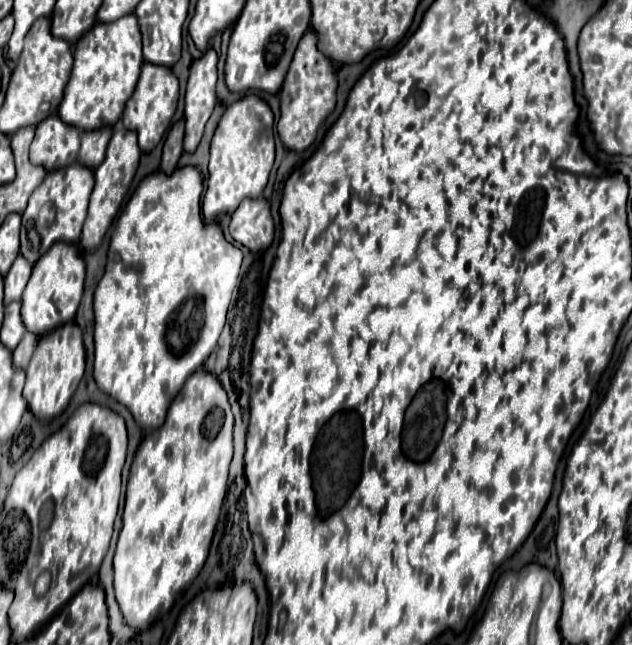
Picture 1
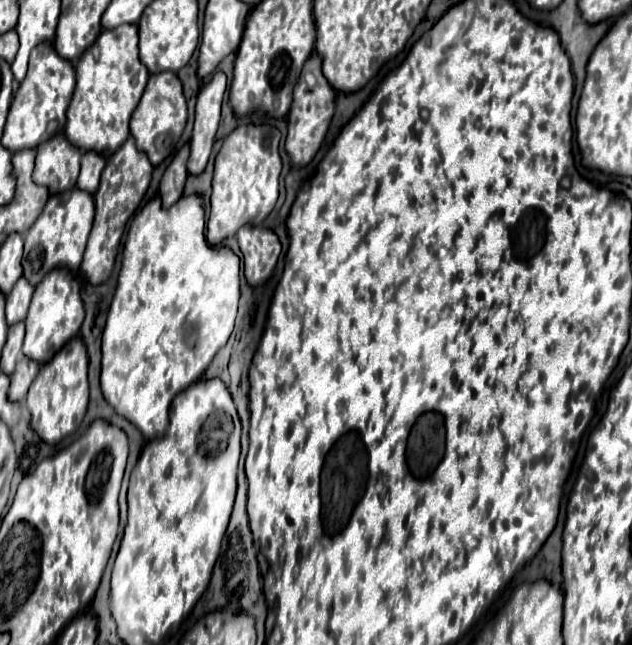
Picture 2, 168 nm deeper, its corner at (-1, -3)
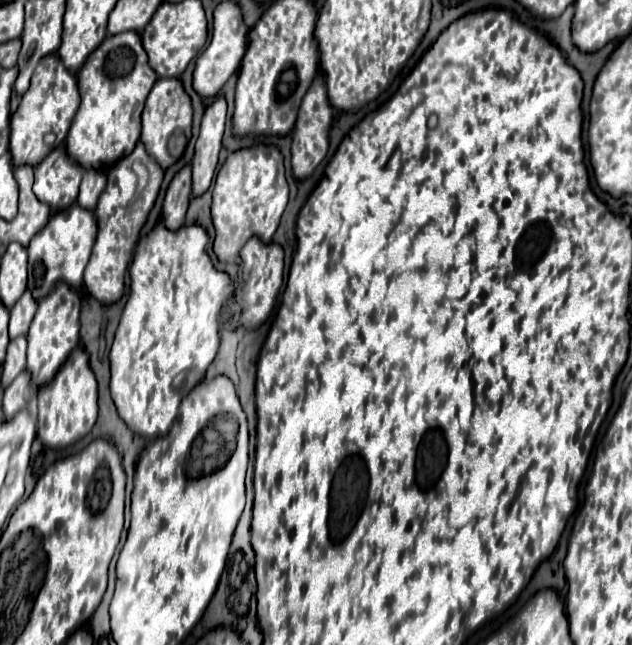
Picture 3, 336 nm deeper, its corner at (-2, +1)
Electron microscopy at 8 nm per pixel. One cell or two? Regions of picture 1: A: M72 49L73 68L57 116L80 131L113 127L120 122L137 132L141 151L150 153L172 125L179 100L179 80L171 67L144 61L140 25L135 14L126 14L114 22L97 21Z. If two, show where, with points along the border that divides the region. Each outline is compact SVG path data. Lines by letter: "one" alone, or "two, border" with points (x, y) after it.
A: two, border (144, 61), (140, 65), (134, 89), (124, 104), (120, 121)

